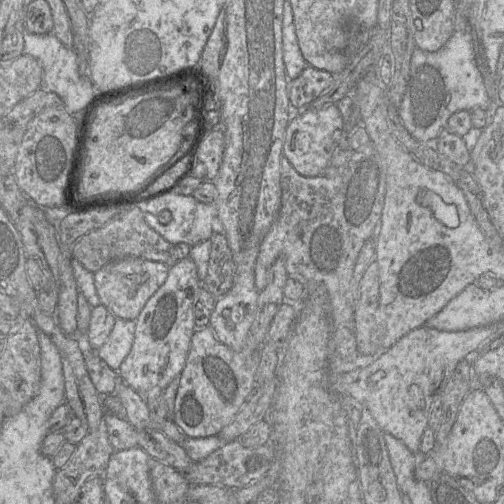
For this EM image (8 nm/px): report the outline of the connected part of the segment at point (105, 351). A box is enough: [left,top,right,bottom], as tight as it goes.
[96,318,136,371]

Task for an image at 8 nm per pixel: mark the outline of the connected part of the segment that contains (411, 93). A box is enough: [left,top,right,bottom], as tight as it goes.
[398,31,502,143]

